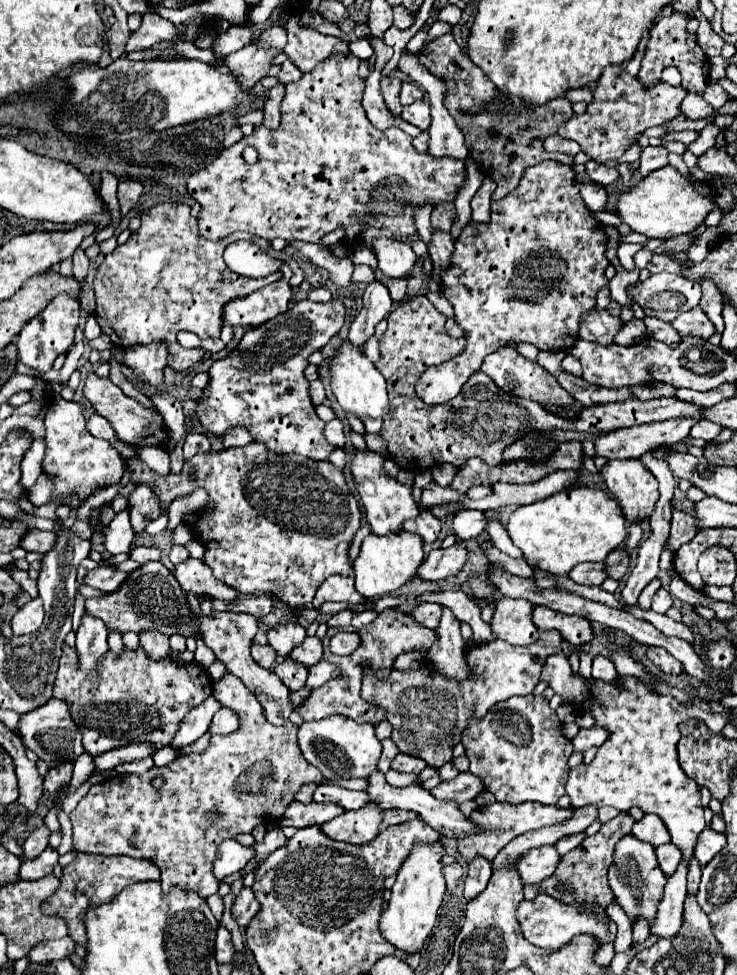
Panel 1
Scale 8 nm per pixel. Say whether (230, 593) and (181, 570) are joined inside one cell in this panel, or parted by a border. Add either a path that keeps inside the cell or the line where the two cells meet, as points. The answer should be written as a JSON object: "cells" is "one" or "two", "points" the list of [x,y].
{"cells":"one","points":[[201,588]]}

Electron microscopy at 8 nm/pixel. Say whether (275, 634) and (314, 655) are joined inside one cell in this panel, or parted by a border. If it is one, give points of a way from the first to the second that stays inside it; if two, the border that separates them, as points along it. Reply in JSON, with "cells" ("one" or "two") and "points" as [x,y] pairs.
{"cells":"two","points":[[288,657],[289,653],[291,653],[291,651],[295,647],[297,647],[297,645],[301,645],[301,643],[305,640],[305,637],[308,636]]}

